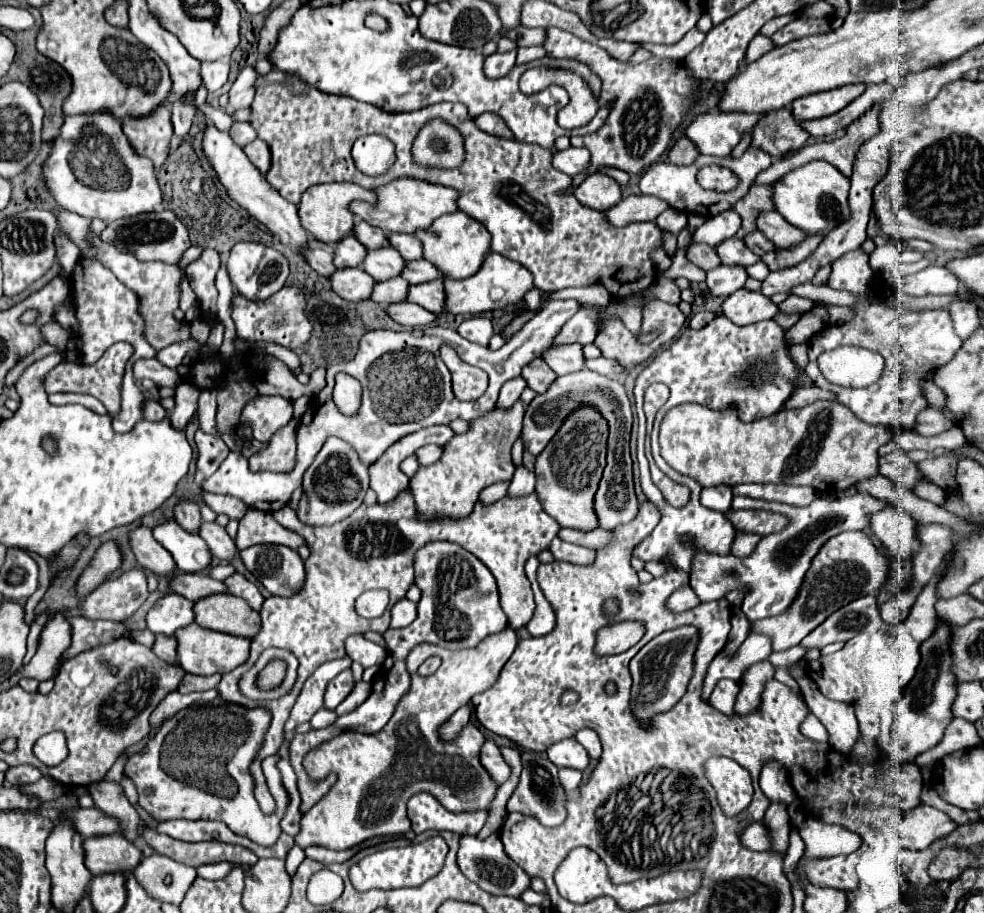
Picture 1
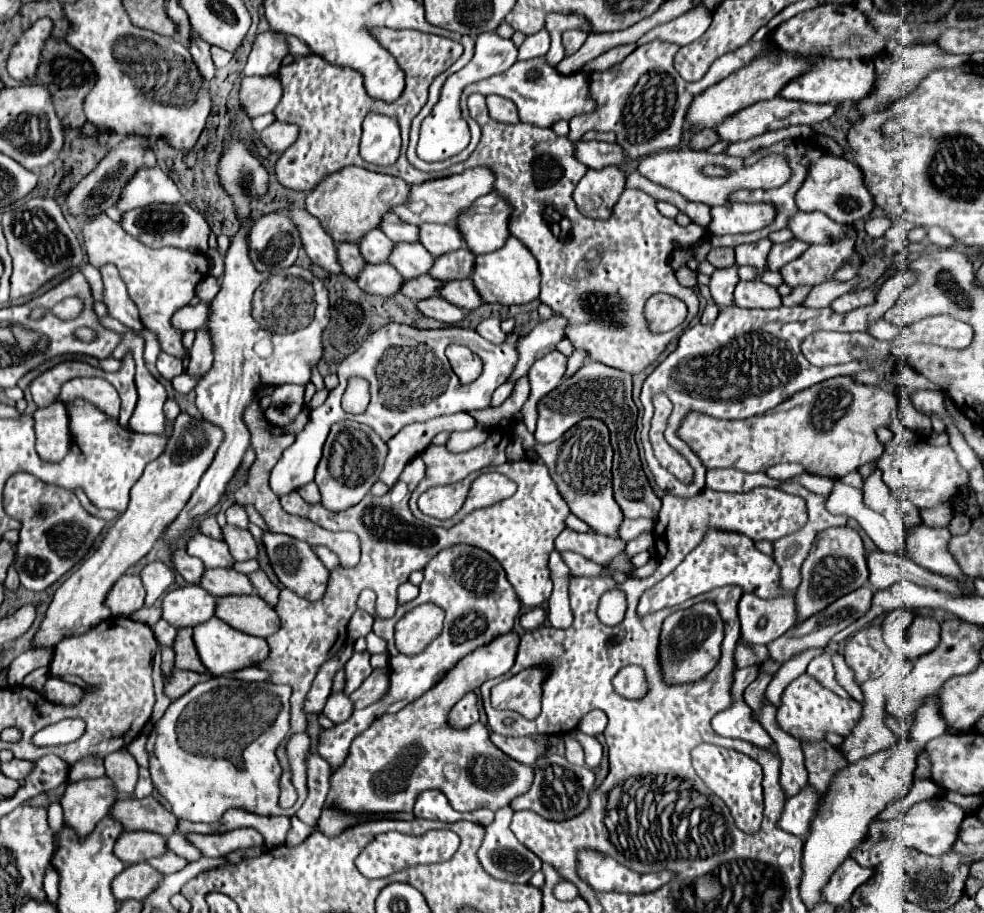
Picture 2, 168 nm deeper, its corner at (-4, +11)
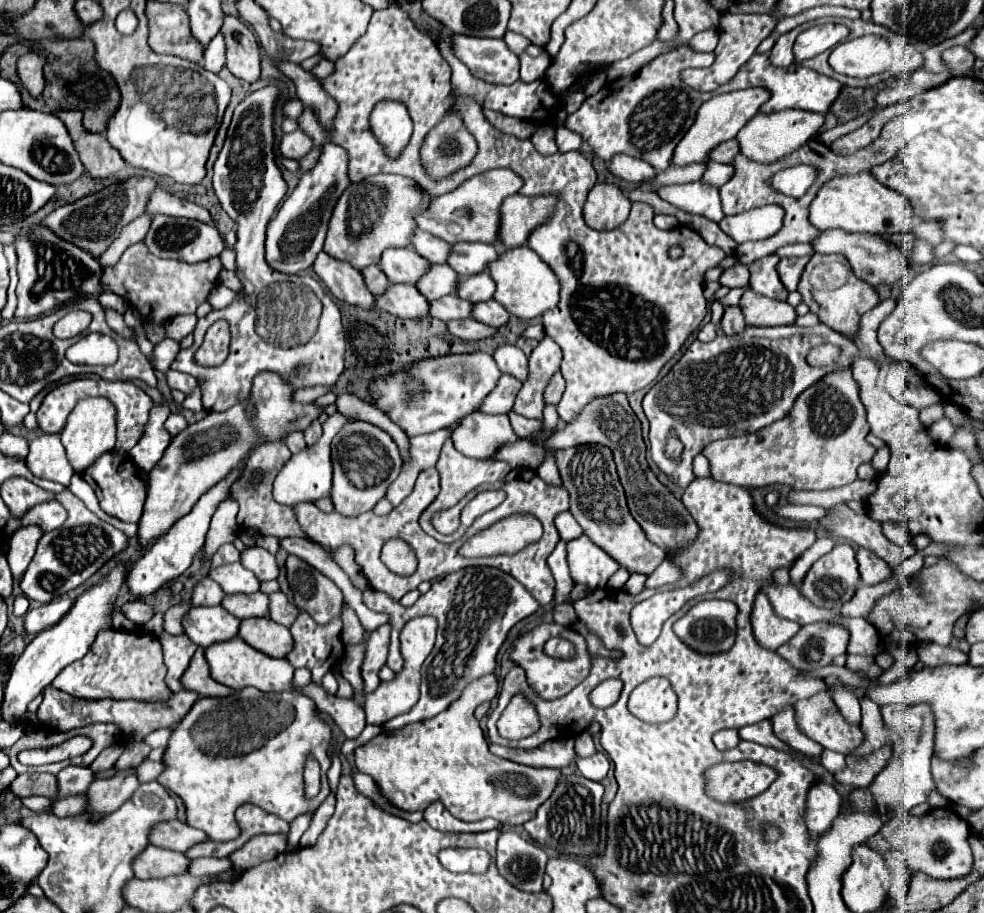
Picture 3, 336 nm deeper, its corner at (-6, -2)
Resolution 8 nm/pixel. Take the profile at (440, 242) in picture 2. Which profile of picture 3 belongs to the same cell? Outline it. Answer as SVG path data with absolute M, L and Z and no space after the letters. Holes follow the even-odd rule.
M461 242L461 244L453 244L453 246L455 246L455 250L451 252L449 266L463 278L485 272L489 262L499 258L493 244Z

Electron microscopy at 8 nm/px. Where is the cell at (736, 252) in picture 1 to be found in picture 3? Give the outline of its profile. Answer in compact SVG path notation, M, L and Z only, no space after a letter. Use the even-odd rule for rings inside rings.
M771 254L767 258L759 258L759 260L751 262L749 264L751 288L757 294L763 294L763 296L769 296L769 298L775 298L775 300L785 300L789 290L785 286L781 288L781 280L779 280L777 270L775 270L777 262L779 262L777 254Z

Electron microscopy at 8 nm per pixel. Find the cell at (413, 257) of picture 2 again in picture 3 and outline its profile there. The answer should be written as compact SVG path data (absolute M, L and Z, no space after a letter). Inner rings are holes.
M433 264L431 274L427 274L427 278L423 278L423 282L419 282L417 290L427 300L439 300L447 294L455 294L457 286L459 286L459 280L461 280L459 274L451 266Z

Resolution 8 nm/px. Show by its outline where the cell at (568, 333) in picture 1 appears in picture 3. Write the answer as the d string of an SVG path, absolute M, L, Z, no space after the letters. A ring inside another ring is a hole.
M503 374L495 386L495 390L491 390L491 394L487 394L479 406L479 412L483 414L507 414L513 408L513 402L521 390L521 382L515 382L515 378Z

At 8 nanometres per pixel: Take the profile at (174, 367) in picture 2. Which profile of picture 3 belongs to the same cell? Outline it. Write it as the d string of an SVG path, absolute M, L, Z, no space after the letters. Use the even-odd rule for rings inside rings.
M175 370L167 372L167 384L169 384L169 388L181 390L185 396L189 396L195 390L195 386L197 386L195 378L191 378L189 374L179 374Z

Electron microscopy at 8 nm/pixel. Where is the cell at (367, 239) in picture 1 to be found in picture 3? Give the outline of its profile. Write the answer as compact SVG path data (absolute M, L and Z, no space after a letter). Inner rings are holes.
M425 230L415 232L413 248L419 250L419 254L423 254L433 264L447 264L447 258L451 254L451 244L449 242L437 238L437 236L433 236Z

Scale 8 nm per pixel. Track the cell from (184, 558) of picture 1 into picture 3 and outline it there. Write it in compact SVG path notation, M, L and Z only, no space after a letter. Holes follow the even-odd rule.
M239 562L209 570L207 576L219 582L225 594L253 594L253 592L259 592L259 584L261 584L257 576L251 570L243 568Z

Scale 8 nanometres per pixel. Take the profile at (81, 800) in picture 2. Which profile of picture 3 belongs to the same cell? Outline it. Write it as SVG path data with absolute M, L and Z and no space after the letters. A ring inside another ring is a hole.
M127 768L119 770L111 778L91 782L87 790L87 812L93 816L93 820L99 820L101 816L115 812L125 800L131 798L131 794L139 788L139 780L135 776L135 768Z

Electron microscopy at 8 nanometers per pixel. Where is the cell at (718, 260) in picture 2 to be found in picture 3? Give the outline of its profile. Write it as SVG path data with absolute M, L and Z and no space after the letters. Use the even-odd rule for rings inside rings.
M745 264L727 268L723 276L719 278L719 282L721 286L727 286L727 288L747 288L749 286L749 268Z

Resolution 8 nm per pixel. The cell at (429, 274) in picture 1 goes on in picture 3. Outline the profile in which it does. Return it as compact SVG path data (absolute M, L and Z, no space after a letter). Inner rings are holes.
M479 274L475 278L463 278L463 286L459 286L459 298L469 302L487 302L495 294L495 282L489 274Z

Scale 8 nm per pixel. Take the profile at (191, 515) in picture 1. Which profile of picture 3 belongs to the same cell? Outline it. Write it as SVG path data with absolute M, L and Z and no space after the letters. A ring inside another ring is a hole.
M223 544L211 558L211 568L217 568L217 566L223 566L223 564L233 564L233 562L239 562L239 552L235 550L233 544Z

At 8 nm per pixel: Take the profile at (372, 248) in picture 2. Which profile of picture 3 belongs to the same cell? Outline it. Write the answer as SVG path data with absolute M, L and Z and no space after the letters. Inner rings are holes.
M391 248L383 252L379 268L391 284L417 284L431 268L431 262L419 256L413 248Z

